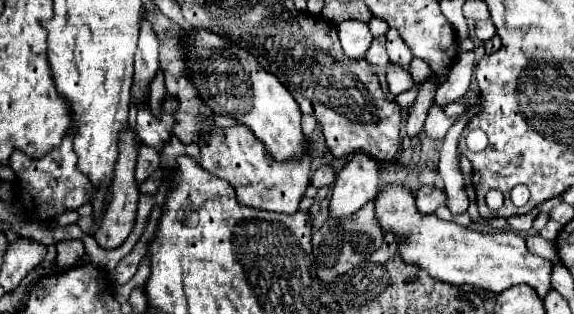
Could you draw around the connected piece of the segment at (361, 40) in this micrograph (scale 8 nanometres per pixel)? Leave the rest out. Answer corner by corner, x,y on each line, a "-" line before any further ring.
348,19
348,21
340,21
336,27
338,27
338,37
340,37
344,53
352,59
364,57
364,53
368,51
370,43
372,43
368,23

